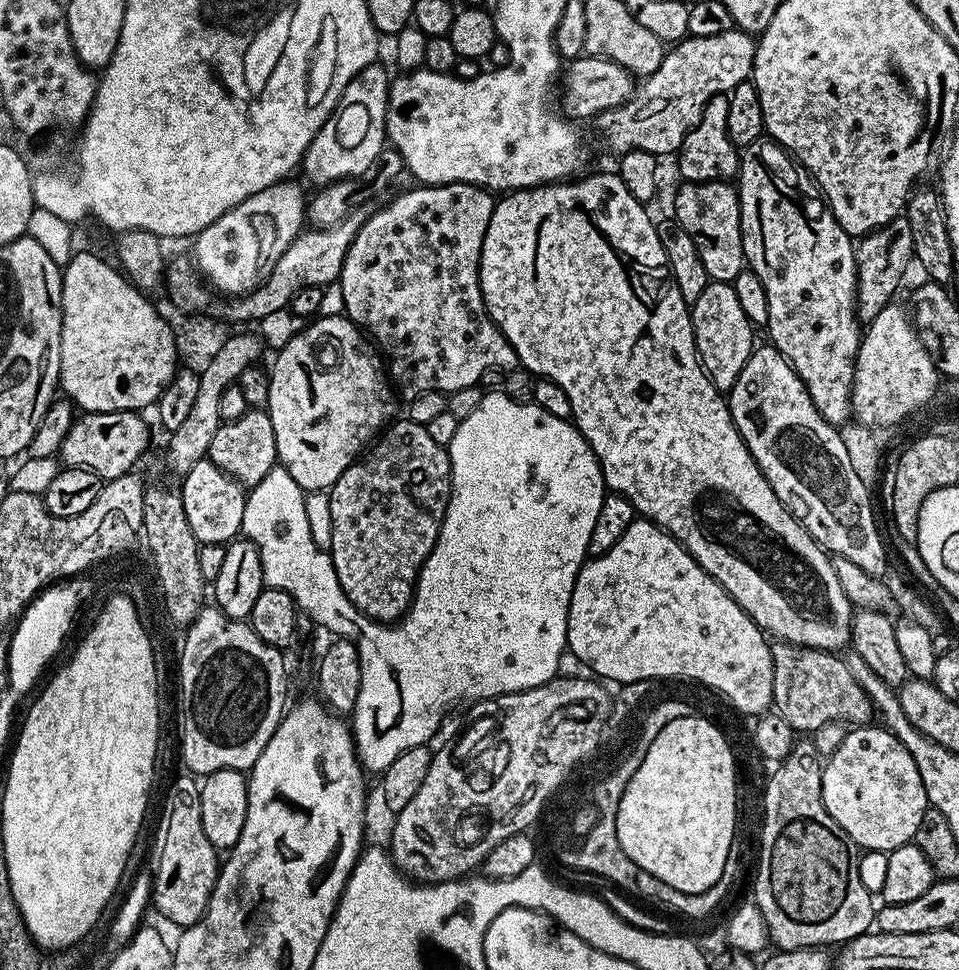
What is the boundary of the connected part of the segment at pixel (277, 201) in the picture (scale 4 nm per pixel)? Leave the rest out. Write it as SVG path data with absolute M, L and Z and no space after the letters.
M285 178L266 186L266 190L250 194L246 202L238 202L222 218L196 233L194 264L213 289L225 292L228 298L239 298L268 281L278 258L286 254L306 224L305 185L300 184Z

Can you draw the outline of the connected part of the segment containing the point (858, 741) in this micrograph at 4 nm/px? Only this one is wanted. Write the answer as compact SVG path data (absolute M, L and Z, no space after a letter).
M856 726L847 733L844 741L823 765L822 798L830 818L850 834L861 849L869 852L892 852L898 846L915 841L916 831L922 823L922 814L930 806L922 786L922 774L914 766L914 758L898 742L894 733L883 726Z

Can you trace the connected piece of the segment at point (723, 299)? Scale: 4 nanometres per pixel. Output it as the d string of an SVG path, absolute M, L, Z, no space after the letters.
M710 282L702 294L690 306L692 313L692 333L696 339L696 354L700 364L710 378L712 385L722 394L726 394L734 386L738 374L742 374L742 366L750 358L754 347L752 332L754 326L742 314L742 306L738 302L738 294L734 294L731 283Z

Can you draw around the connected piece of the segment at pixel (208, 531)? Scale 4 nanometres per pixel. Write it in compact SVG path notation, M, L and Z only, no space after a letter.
M207 458L194 462L190 471L183 473L182 480L184 484L179 485L180 497L182 506L186 506L186 522L190 522L190 530L194 530L196 543L227 545L237 539L241 535L245 485L239 484L213 460Z

